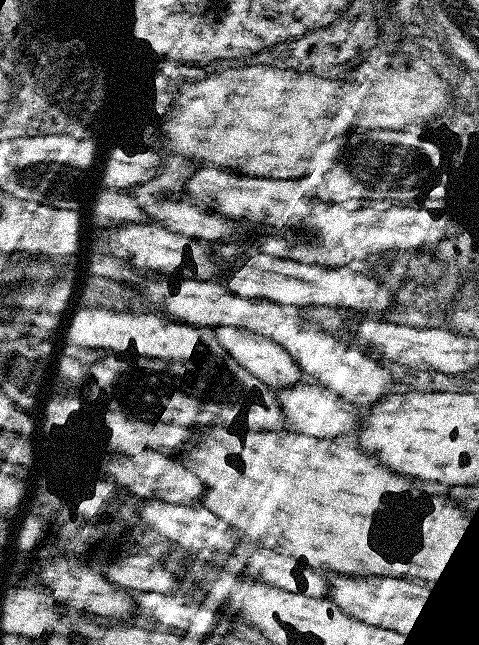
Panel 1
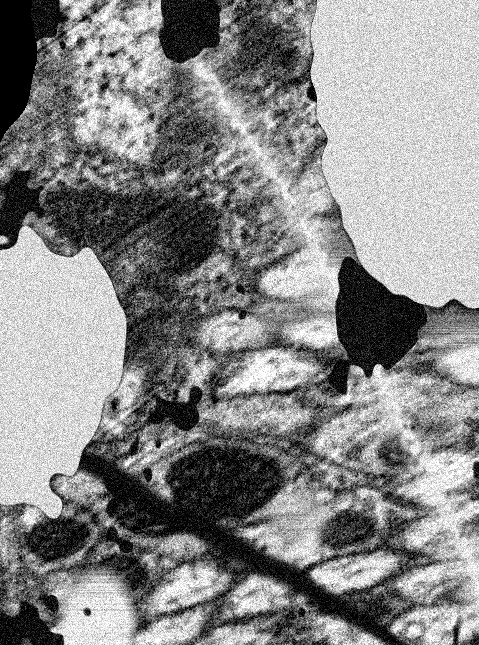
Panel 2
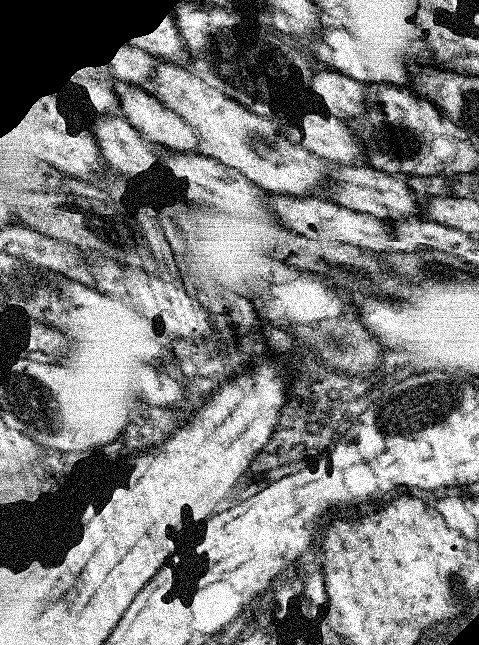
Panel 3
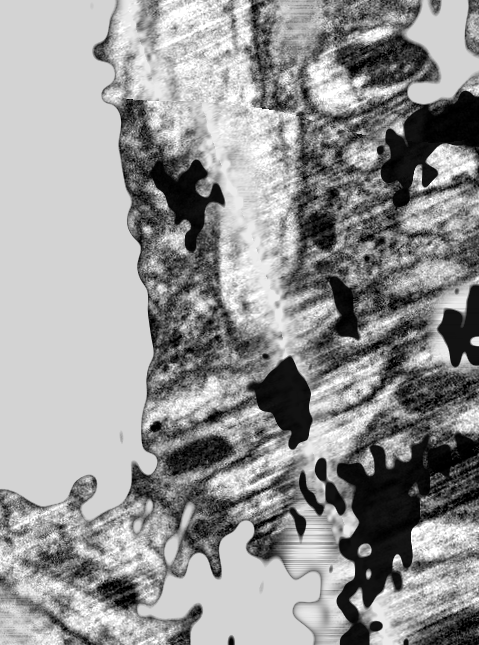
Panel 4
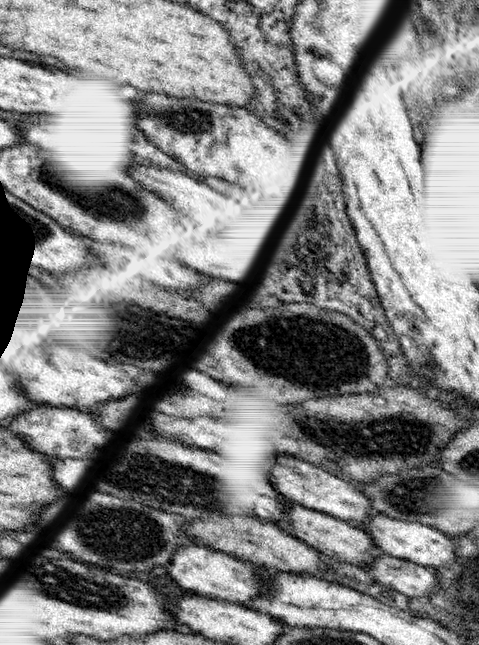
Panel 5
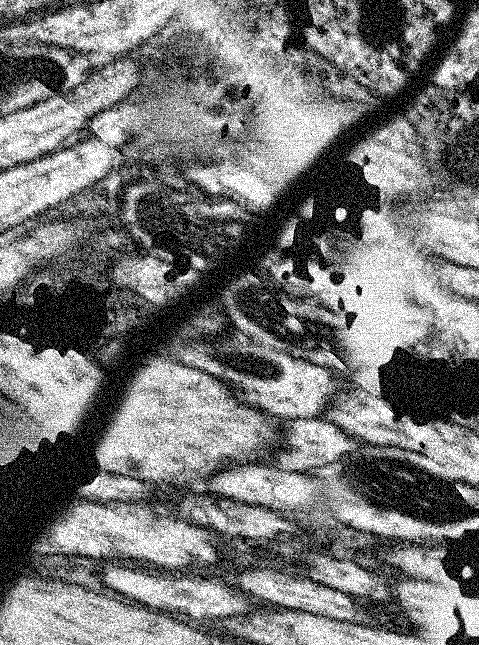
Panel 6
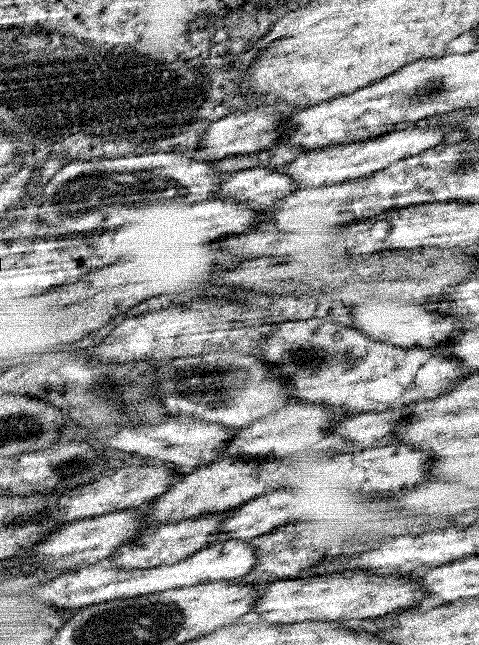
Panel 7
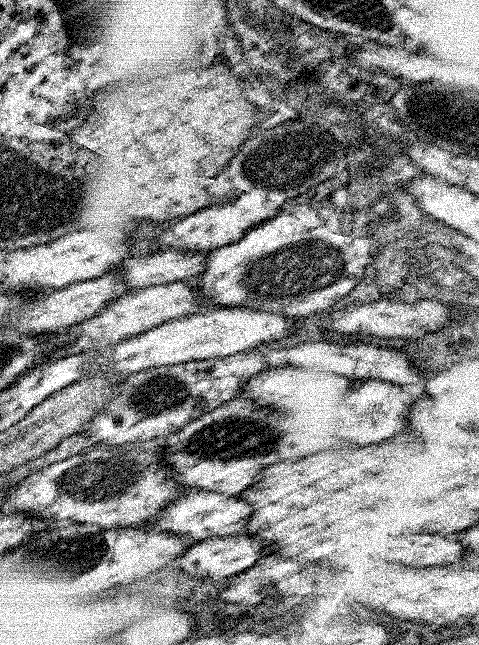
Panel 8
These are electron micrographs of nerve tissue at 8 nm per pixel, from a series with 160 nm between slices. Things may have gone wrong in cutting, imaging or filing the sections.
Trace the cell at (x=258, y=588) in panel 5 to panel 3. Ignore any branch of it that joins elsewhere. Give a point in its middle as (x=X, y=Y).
(x=343, y=97)

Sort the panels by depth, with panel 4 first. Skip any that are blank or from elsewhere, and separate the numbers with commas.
4, 3, 5, 2, 7, 1, 8, 6

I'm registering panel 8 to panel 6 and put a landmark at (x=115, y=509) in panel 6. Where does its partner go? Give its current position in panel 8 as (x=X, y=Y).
(x=310, y=600)

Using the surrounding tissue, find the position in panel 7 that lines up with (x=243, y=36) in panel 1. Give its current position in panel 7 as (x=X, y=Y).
(x=207, y=0)

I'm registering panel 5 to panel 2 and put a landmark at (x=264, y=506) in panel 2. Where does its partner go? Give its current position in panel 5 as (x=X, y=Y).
(x=260, y=367)

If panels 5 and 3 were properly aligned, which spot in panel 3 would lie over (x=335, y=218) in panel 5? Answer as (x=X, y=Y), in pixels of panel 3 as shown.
(x=269, y=464)

